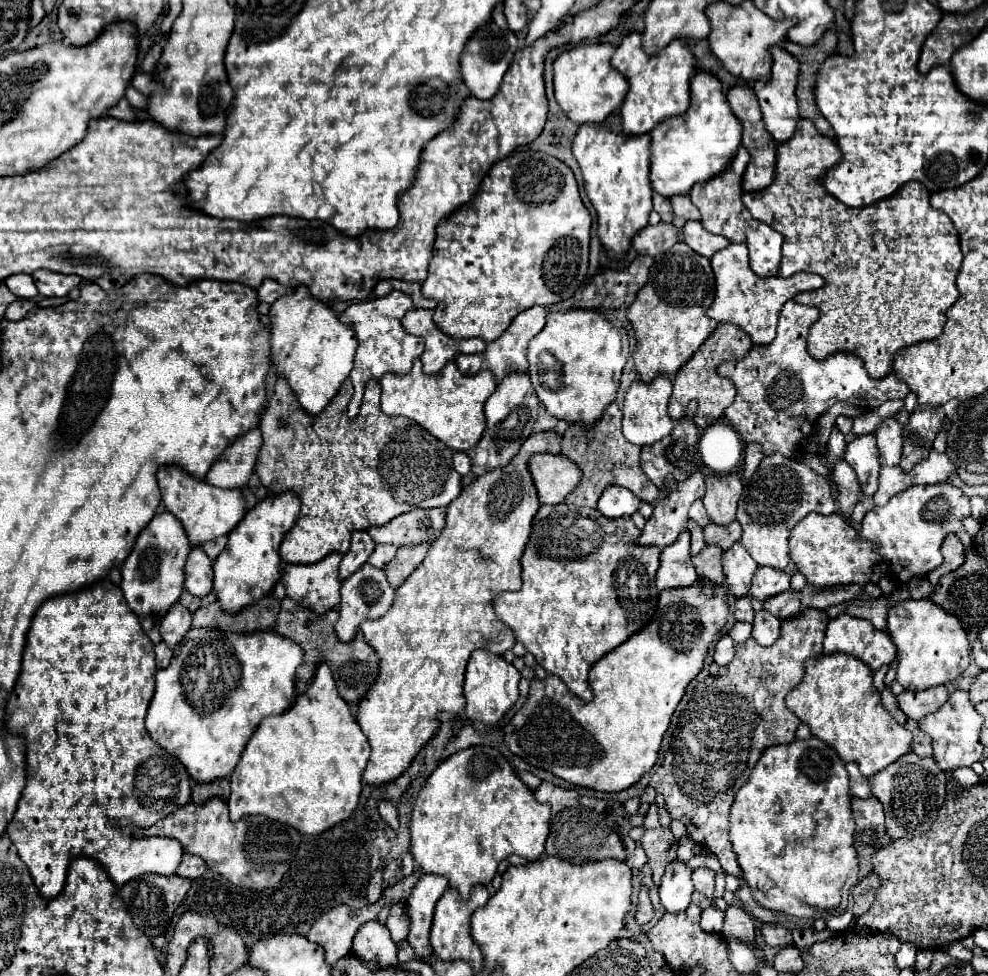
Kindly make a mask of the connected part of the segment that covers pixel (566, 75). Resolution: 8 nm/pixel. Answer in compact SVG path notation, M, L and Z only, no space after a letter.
M579 44L571 50L565 50L553 62L553 86L555 98L565 116L577 126L593 122L605 122L607 116L617 112L627 94L627 80L611 68L611 56L615 46L611 44Z

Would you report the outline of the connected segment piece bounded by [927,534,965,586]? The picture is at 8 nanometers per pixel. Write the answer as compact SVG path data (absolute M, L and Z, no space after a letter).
M947 534L945 540L943 540L943 546L941 546L941 552L943 552L943 564L939 568L935 568L927 580L937 586L939 578L957 570L961 564L963 564L963 558L965 558L965 548L961 544L961 540L957 538L957 534Z

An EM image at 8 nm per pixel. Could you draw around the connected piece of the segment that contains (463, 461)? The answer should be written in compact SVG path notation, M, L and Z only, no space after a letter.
M455 452L453 454L453 466L461 476L467 476L469 470L471 470L471 460L469 460L469 456L465 452Z

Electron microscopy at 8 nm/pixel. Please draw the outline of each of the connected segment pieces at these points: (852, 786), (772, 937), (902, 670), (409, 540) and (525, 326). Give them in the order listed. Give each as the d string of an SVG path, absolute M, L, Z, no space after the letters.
M855 762L847 764L845 768L847 768L847 772L849 772L849 790L851 790L851 796L869 798L869 796L871 796L869 782L867 782L867 778L863 778L863 774L861 774L859 768L855 766Z
M764 924L761 934L769 946L791 945L793 943L790 931L780 924Z
M903 600L889 610L889 634L899 652L897 682L907 690L927 690L959 678L971 660L971 642L959 618L931 600Z
M445 508L411 510L385 526L373 526L367 532L377 544L393 544L397 548L431 544L445 528L445 514Z
M533 306L531 310L525 310L523 314L517 314L515 320L511 322L511 326L503 332L501 338L497 338L495 342L489 342L485 352L483 354L473 354L473 356L467 356L467 354L461 354L457 356L457 368L461 374L477 374L481 370L489 370L495 374L497 382L501 382L507 374L511 372L527 372L527 358L525 358L525 352L527 352L527 344L531 338L535 338L543 326L545 326L545 308L543 306Z

